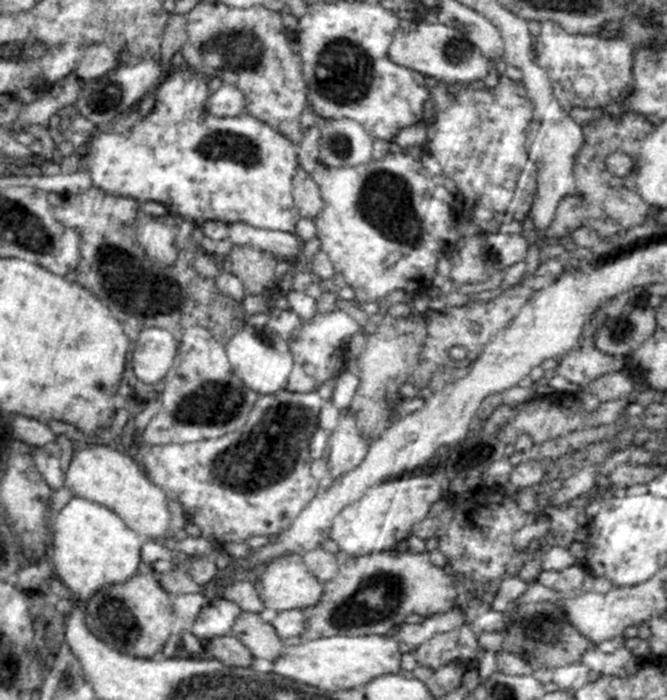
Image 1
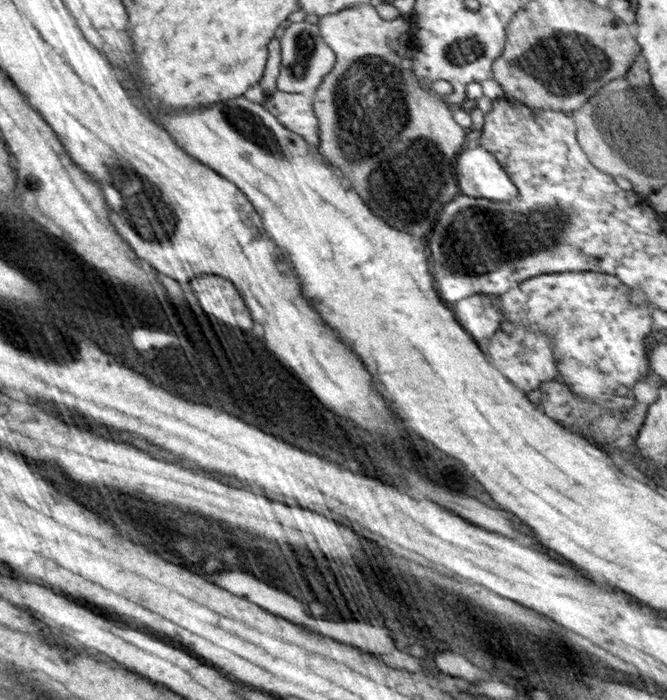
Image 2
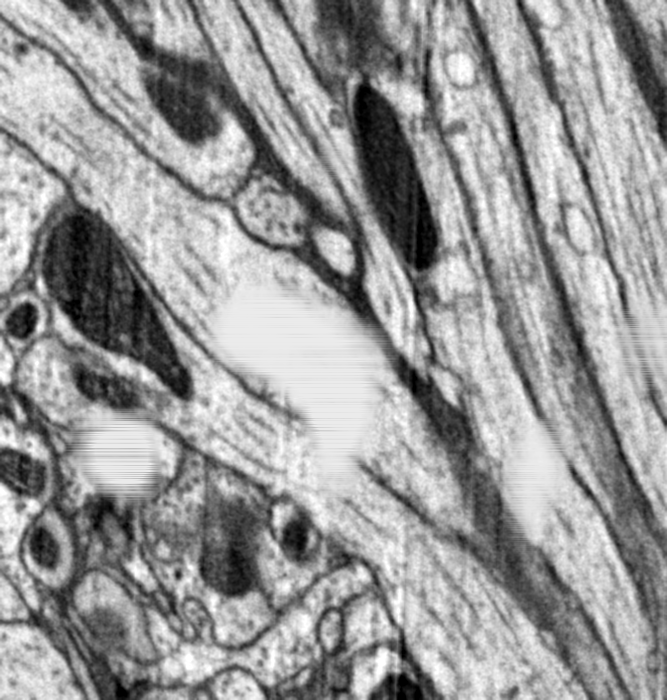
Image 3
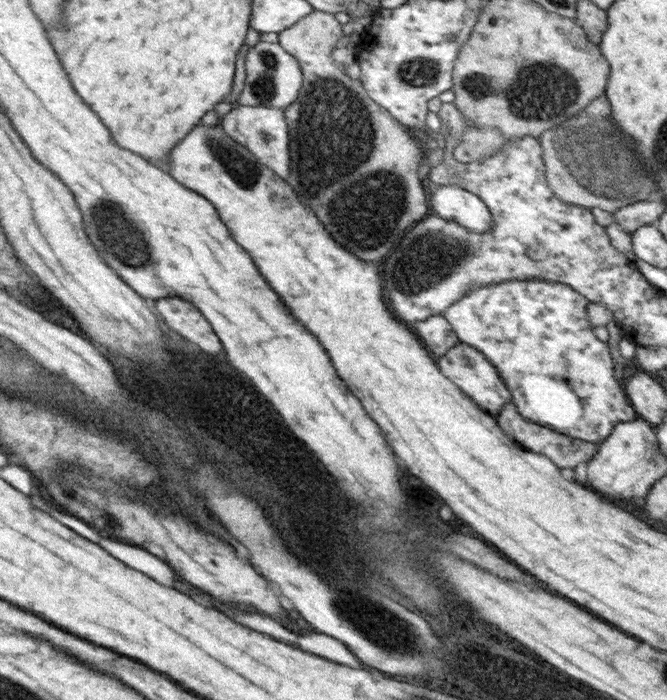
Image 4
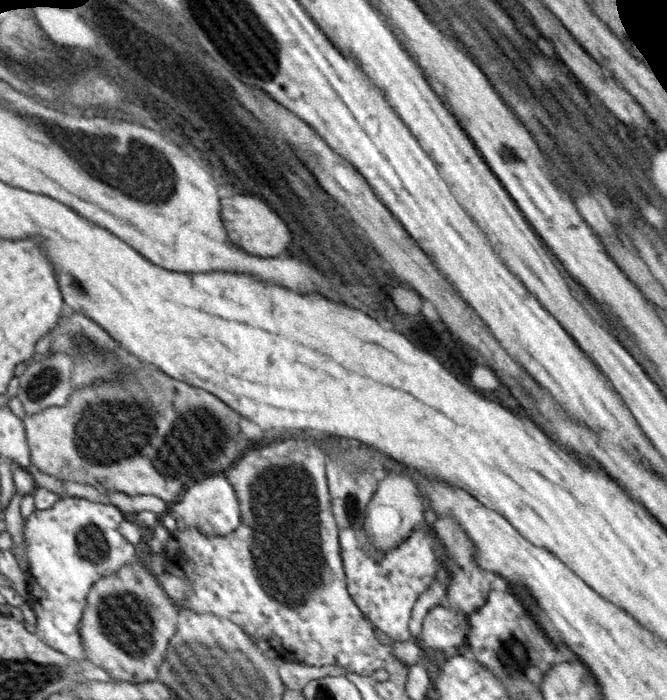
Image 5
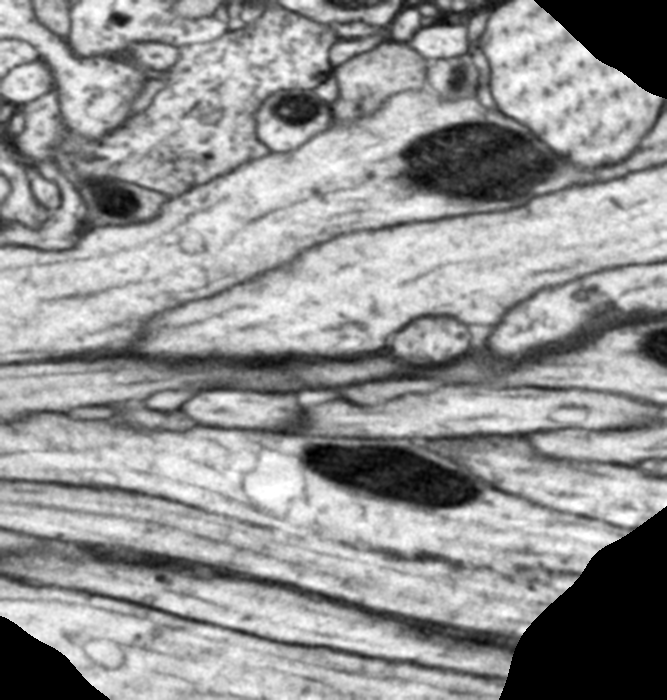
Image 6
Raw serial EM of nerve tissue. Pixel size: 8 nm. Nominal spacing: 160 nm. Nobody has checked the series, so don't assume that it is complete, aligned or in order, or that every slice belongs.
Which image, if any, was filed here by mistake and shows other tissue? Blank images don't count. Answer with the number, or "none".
1

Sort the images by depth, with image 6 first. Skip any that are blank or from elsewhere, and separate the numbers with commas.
6, 3, 5, 2, 4

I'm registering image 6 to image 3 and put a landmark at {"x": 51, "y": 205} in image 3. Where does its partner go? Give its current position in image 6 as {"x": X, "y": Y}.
{"x": 546, "y": 170}

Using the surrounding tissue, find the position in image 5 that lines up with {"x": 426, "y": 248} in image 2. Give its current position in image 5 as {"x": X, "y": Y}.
{"x": 270, "y": 432}

